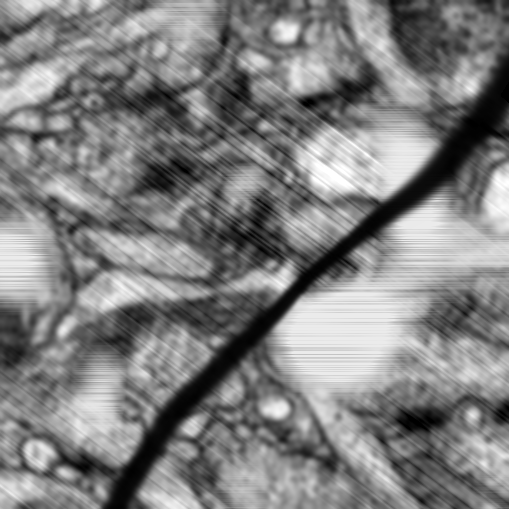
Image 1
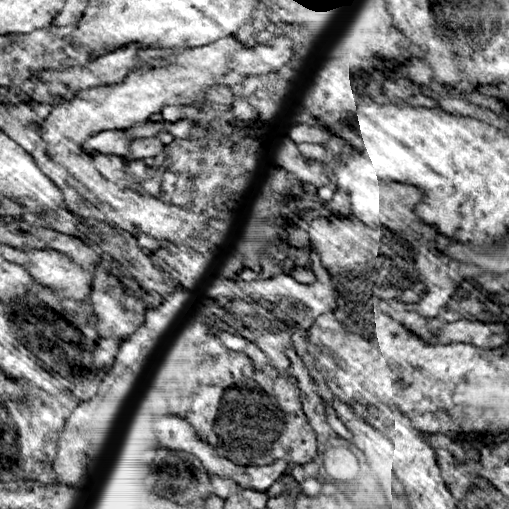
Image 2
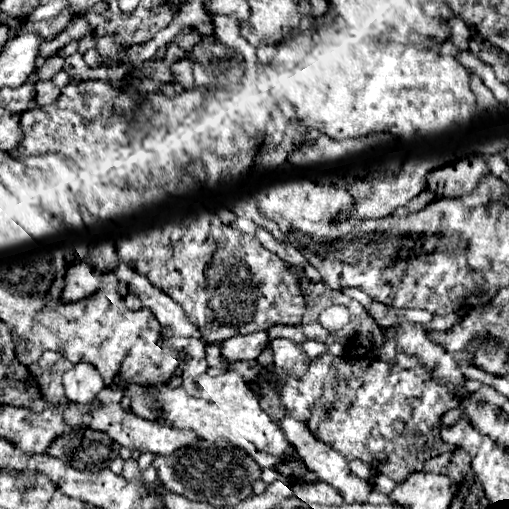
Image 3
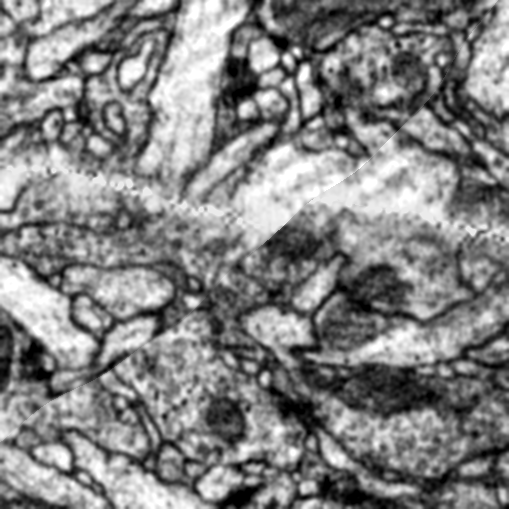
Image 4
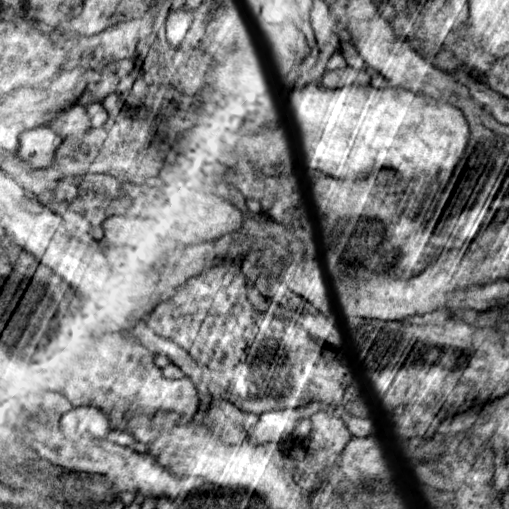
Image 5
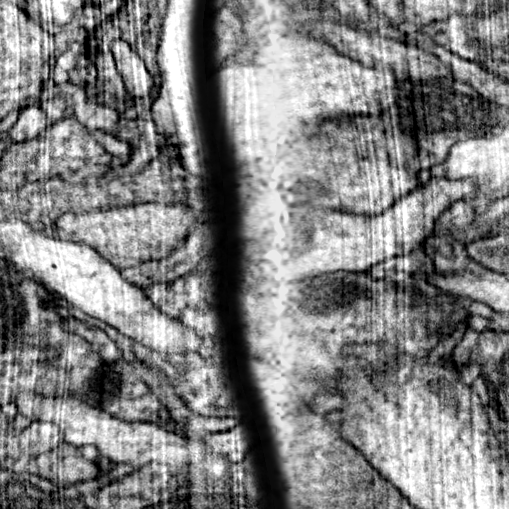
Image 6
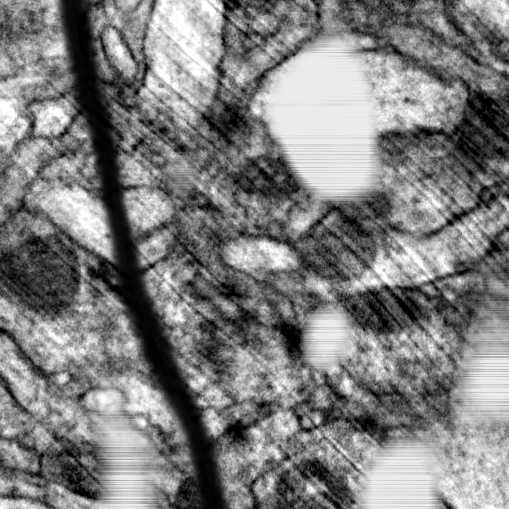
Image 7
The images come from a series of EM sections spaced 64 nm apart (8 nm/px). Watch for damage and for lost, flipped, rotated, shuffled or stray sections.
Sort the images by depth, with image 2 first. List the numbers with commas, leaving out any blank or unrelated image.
2, 1, 3, 5, 4, 7, 6

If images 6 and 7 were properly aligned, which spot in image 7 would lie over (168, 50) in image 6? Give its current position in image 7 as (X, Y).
(154, 38)

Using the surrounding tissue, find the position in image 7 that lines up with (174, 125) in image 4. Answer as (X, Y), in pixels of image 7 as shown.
(177, 46)

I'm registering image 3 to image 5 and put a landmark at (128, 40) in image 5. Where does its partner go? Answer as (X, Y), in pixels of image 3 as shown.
(75, 11)

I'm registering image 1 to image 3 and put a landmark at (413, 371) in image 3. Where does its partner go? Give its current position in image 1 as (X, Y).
(350, 472)

